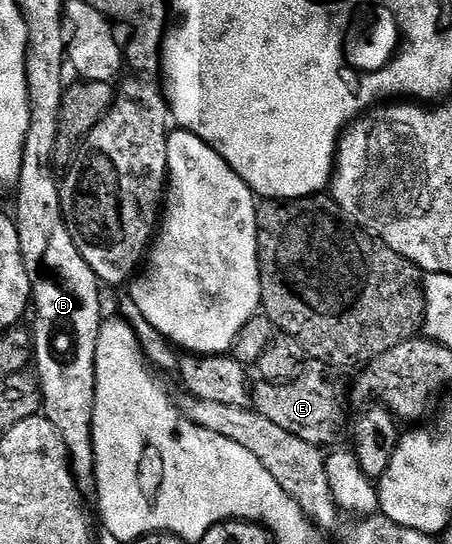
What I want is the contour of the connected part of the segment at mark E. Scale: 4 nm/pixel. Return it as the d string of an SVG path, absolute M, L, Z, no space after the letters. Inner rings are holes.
M309 358L305 362L302 373L292 383L255 384L250 395L251 406L262 417L274 421L286 429L286 433L294 433L294 437L302 437L302 441L310 441L310 445L324 449L329 445L336 445L340 434L345 434L344 407L340 404L340 391L328 380L330 369L322 361ZM327 443L332 443L328 444Z

